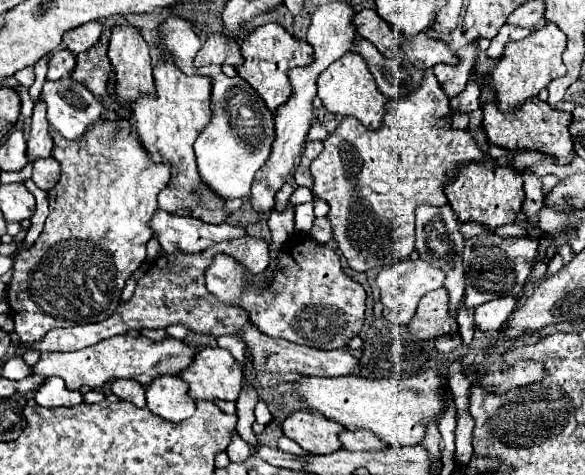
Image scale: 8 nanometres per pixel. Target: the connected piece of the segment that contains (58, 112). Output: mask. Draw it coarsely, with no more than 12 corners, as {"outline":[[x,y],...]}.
{"outline":[[72,77],[44,81],[48,123],[66,139],[102,119],[102,103]]}

